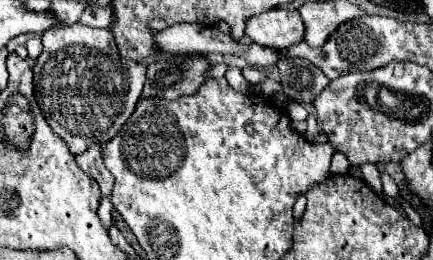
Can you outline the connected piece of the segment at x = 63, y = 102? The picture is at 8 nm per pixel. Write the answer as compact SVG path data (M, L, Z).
M81 23L47 29L43 33L43 53L37 57L33 71L35 71L35 79L33 79L35 99L51 129L67 143L73 155L83 151L83 147L87 147L87 143L93 143L95 139L99 139L101 145L113 139L119 133L121 125L135 111L135 105L141 97L143 83L145 83L145 65L123 59L117 51L111 31L87 27Z

